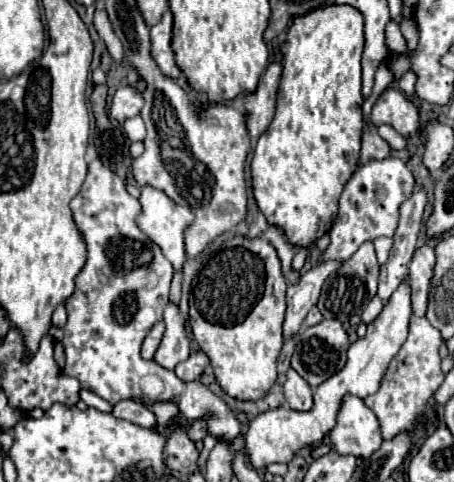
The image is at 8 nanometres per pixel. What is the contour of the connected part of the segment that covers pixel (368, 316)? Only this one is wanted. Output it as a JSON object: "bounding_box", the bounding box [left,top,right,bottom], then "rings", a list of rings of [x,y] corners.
{"bounding_box":[362,296,384,324],"rings":[[[376,296],[376,298],[372,298],[372,302],[366,306],[366,310],[362,312],[362,320],[368,324],[368,322],[372,322],[378,314],[380,314],[380,310],[384,308],[384,304],[380,302],[380,298]]]}

